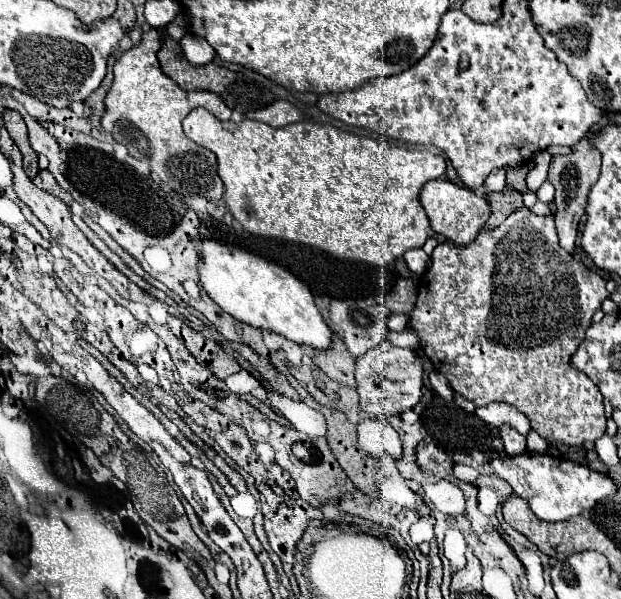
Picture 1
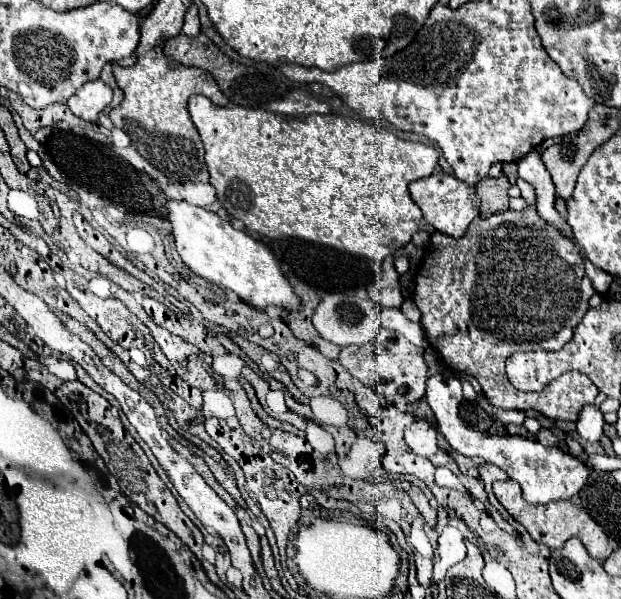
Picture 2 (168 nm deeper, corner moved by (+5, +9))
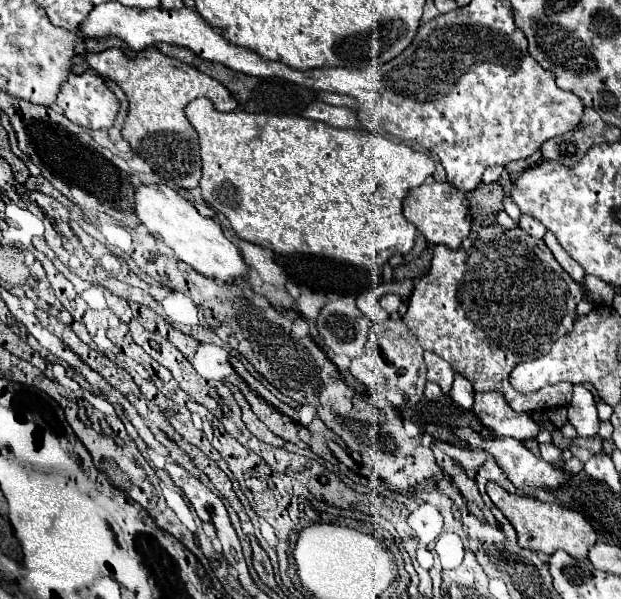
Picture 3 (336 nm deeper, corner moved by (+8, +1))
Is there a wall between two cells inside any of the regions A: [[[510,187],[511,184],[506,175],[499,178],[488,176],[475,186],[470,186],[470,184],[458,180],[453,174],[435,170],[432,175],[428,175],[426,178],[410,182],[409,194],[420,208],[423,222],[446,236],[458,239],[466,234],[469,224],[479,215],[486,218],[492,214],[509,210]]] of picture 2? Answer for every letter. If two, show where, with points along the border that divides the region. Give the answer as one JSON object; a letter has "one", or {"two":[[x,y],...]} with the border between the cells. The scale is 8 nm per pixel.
{"A":{"two":[[475,186],[474,190],[479,202],[479,214]]}}

